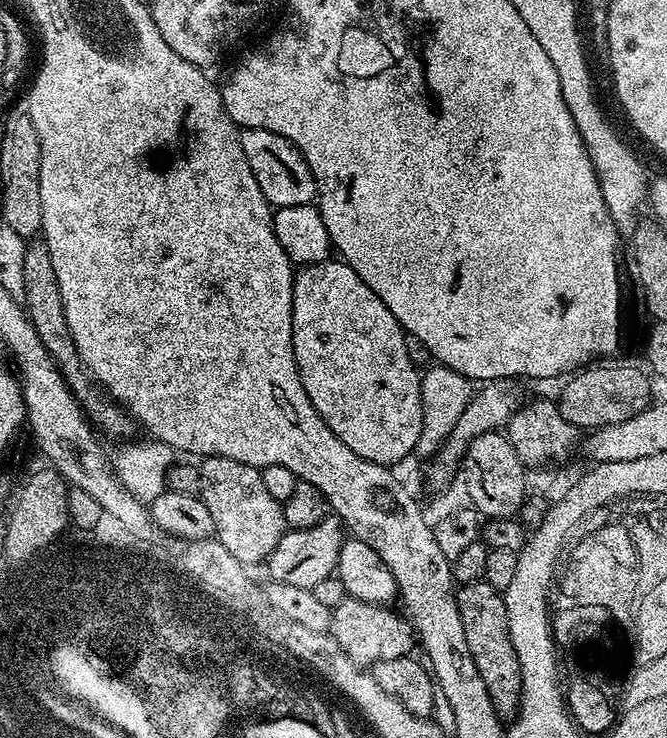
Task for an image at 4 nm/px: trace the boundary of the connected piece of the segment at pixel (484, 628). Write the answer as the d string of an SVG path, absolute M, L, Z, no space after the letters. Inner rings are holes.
M485 580L470 582L457 587L458 614L462 614L462 630L466 630L466 646L474 658L474 666L486 684L492 704L502 718L515 717L520 707L522 674L518 666L518 654L514 654L514 642L510 642L510 626L506 618L506 602L502 593L494 590Z

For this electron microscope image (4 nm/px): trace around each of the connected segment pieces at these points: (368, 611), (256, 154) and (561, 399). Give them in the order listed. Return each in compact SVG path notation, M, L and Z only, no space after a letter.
M344 599L337 608L332 609L331 636L335 638L338 645L359 666L371 666L382 662L386 658L402 658L409 655L414 648L414 629L411 620L405 618L399 611L391 612L393 609L379 604L367 604L364 600Z
M245 128L240 133L240 141L242 154L246 154L250 170L254 170L258 190L262 190L273 209L302 206L317 199L316 180L312 177L310 166L305 162L304 155L286 137L265 128Z
M590 366L574 375L562 388L556 401L559 414L575 428L591 432L602 426L610 426L624 422L647 408L651 403L650 382L645 376L632 366Z

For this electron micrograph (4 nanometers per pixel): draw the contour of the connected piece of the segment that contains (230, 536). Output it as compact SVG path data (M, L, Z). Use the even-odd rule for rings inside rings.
M206 456L199 461L199 466L199 497L202 502L206 502L210 518L214 518L215 539L245 566L263 565L286 531L283 503L266 491L261 469L246 466L246 462L234 462L234 458L221 456Z

